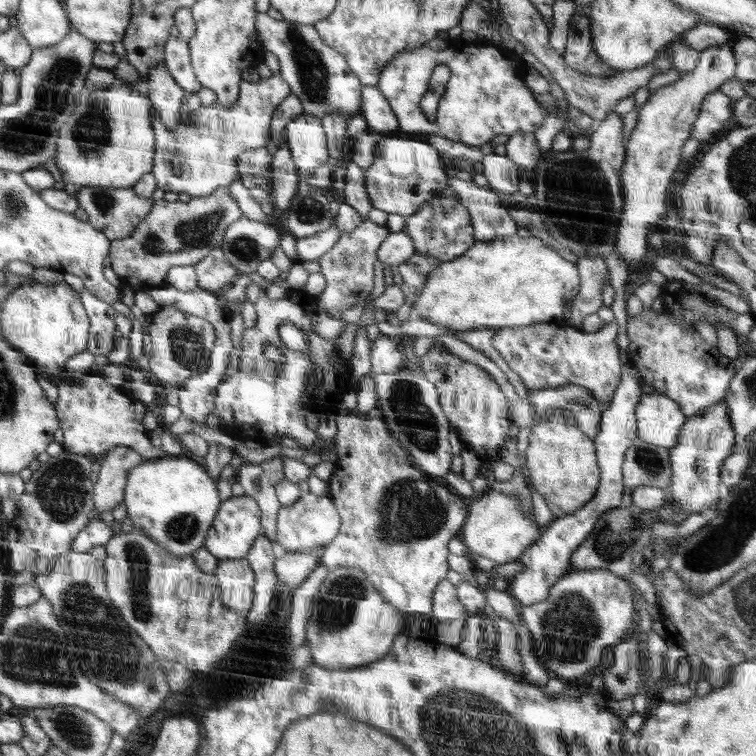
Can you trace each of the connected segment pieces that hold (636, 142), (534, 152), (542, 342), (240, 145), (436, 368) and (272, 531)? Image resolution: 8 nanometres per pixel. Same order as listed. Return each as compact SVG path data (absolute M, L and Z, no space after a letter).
M731 39L726 44L703 50L696 68L683 73L674 83L652 90L646 103L637 111L637 123L626 144L621 168L623 209L613 248L627 260L629 269L646 254L647 238L654 230L652 225L661 223L662 215L666 213L668 185L682 162L682 146L691 138L691 128L698 118L704 97L735 76L736 61L732 52L735 42Z
M515 132L505 143L507 158L510 158L520 170L530 172L538 164L541 150L536 142L534 133Z
M614 319L604 323L596 332L585 332L557 321L496 328L492 344L529 390L560 388L572 384L588 389L596 401L608 403L612 401L621 378L622 366L616 340L618 322Z
M281 73L273 74L258 82L242 81L239 86L239 95L236 102L229 107L221 106L216 101L211 106L200 106L191 116L191 121L180 123L176 128L166 128L159 119L155 106L151 110L152 126L155 134L155 150L151 173L156 179L158 188L162 188L169 197L186 192L191 197L212 194L220 186L229 186L234 180L241 178L236 170L235 161L240 154L255 148L264 148L271 140L271 118L276 107L291 93L288 83L282 78Z
M435 343L424 354L420 364L424 377L434 384L441 409L462 443L472 446L482 459L495 461L498 449L511 433L508 400L488 372L461 360L450 351L446 352L444 348L444 344Z
M277 455L259 464L246 463L236 471L236 486L243 488L244 494L258 504L261 511L261 532L277 548L277 514L281 505L276 497L275 484L285 478L284 460L286 457Z

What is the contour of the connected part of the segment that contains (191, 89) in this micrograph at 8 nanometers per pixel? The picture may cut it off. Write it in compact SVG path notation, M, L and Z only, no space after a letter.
M170 35L165 44L164 62L176 84L190 95L198 92L203 86L192 68L187 41L180 36Z

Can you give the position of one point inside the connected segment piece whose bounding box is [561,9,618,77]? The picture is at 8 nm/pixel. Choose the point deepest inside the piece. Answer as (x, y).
(579, 55)

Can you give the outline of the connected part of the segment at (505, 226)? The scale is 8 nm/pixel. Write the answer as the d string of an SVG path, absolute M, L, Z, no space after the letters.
M448 177L446 184L458 193L459 201L468 209L476 241L503 239L517 234L520 226L508 215L507 206L490 187L456 177Z

